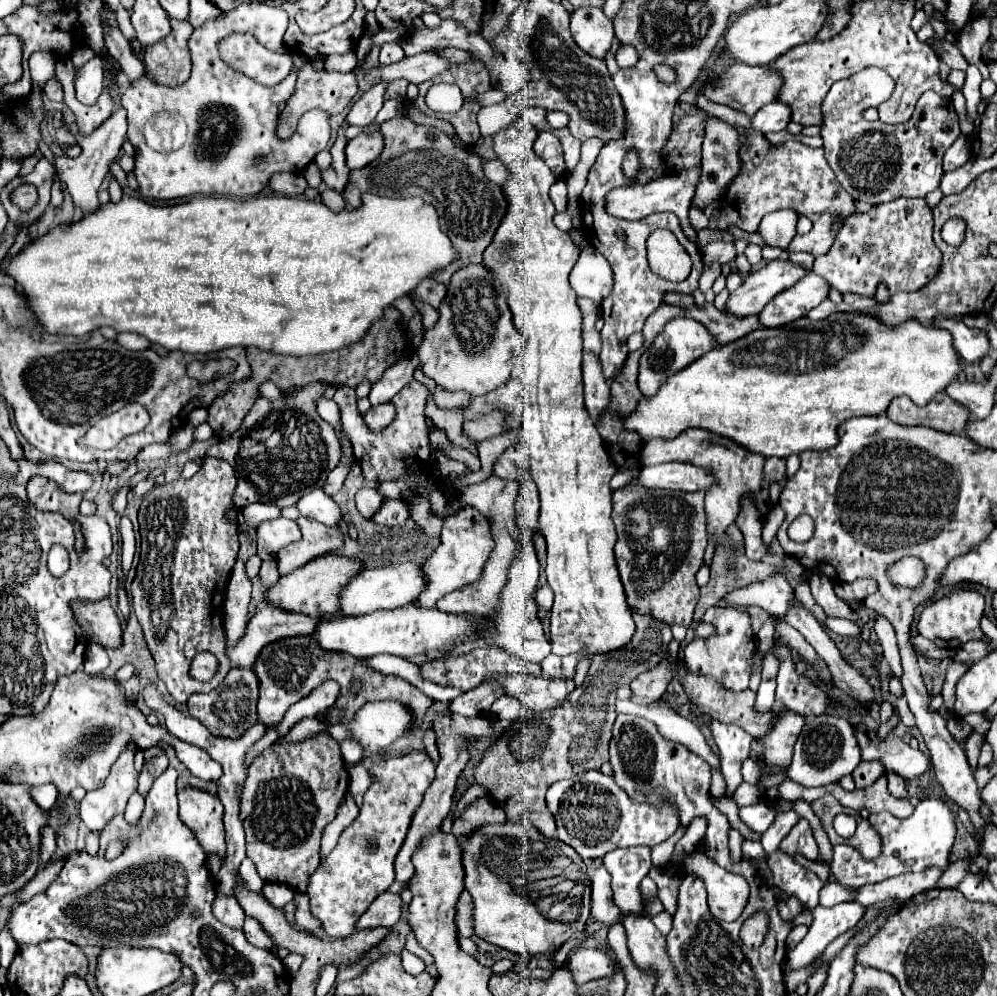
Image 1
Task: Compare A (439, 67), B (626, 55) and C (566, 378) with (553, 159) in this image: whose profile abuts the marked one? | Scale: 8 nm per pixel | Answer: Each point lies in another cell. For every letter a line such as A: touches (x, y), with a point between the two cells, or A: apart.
A: apart
B: apart
C: touches (548, 167)

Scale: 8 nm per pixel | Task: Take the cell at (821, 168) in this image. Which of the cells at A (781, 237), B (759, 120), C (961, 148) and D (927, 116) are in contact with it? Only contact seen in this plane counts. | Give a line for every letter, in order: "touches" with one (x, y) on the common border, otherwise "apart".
A: touches (777, 210)
B: touches (758, 132)
C: apart
D: touches (835, 176)

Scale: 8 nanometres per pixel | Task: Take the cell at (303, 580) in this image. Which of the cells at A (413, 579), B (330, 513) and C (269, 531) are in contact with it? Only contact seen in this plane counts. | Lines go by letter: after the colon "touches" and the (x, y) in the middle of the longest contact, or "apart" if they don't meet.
A: touches (342, 586)
B: apart
C: apart

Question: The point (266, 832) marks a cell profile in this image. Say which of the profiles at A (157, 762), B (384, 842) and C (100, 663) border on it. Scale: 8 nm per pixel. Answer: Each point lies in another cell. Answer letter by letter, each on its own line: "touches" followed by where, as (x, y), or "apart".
A: apart
B: touches (311, 875)
C: apart

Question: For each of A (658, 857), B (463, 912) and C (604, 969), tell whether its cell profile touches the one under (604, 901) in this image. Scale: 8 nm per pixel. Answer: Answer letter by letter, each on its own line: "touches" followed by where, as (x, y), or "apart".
A: apart
B: apart
C: apart

